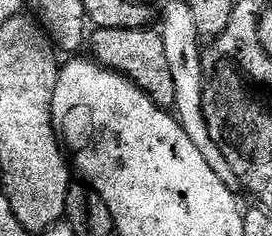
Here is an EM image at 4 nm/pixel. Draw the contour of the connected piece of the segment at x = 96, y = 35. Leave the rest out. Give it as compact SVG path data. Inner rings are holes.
M95 27L88 36L88 48L91 48L93 59L99 64L106 65L107 68L120 72L127 76L136 86L145 90L156 102L156 106L167 110L173 109L176 102L175 80L172 79L171 67L167 63L167 55L164 54L164 42L162 41L161 31L153 27L142 29L102 29Z

